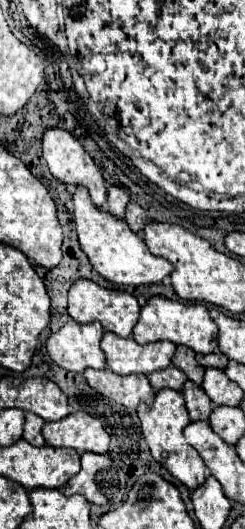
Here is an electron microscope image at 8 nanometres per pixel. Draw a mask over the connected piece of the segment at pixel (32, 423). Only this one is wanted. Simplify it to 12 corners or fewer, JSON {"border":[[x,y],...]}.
{"border":[[26,413],[24,439],[30,445],[46,445],[40,429],[44,419]]}

